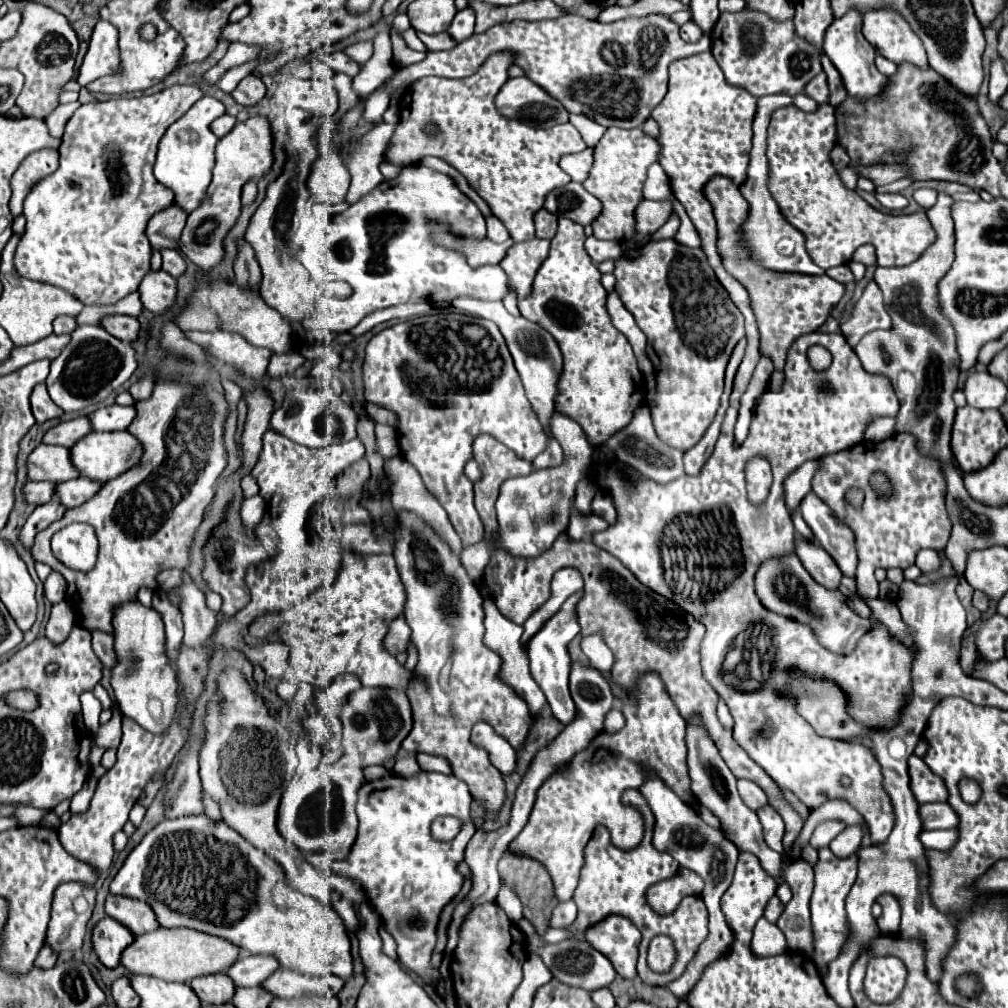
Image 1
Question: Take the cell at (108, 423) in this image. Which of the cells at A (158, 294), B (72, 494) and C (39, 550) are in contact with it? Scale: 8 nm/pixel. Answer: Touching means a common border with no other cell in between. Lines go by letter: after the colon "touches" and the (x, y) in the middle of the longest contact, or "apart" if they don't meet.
A: apart
B: apart
C: touches (133, 417)

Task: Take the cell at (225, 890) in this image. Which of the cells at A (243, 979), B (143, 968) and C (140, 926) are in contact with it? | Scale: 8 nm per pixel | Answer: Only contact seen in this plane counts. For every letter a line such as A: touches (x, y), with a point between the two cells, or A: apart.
A: touches (264, 955)
B: touches (206, 933)
C: touches (139, 900)

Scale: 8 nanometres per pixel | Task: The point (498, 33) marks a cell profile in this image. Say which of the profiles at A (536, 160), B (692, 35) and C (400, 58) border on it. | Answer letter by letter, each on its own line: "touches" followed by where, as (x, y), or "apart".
A: touches (464, 76)
B: touches (685, 40)
C: touches (414, 63)

